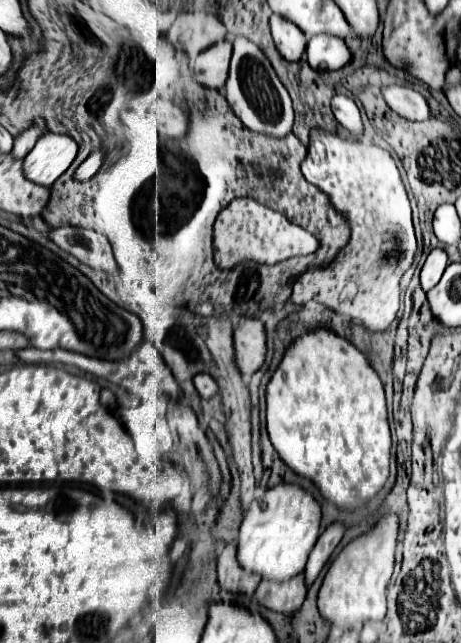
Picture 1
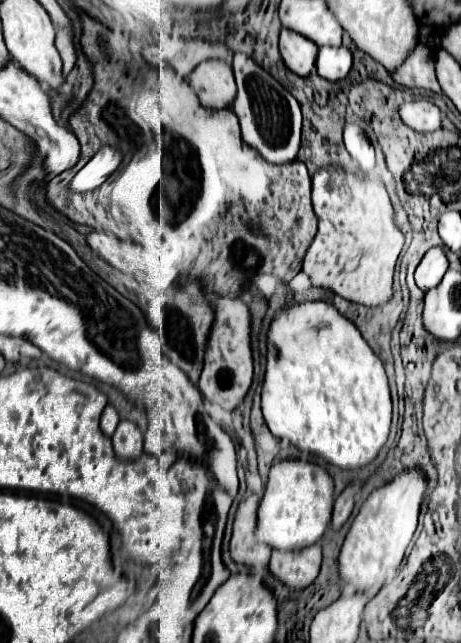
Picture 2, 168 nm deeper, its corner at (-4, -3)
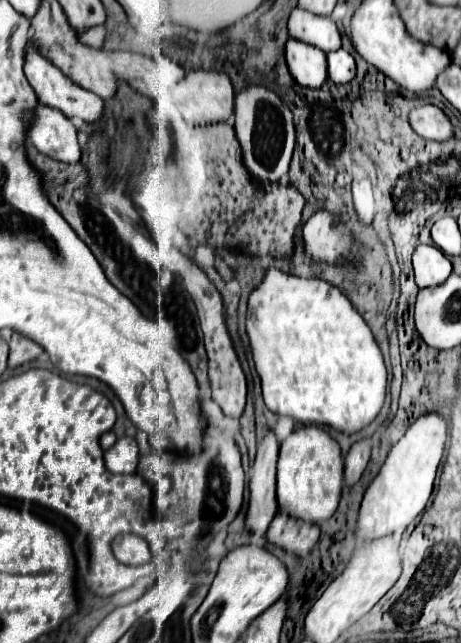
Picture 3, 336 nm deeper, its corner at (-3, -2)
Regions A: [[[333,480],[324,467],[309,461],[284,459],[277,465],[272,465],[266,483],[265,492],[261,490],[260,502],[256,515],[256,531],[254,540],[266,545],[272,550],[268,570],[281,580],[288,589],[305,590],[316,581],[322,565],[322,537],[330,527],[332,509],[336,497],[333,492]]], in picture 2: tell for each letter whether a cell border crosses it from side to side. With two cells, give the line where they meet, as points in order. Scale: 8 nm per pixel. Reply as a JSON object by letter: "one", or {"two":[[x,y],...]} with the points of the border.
{"A":{"two":[[320,543],[316,542],[292,551],[272,551]]}}

